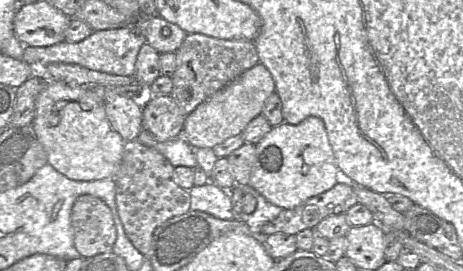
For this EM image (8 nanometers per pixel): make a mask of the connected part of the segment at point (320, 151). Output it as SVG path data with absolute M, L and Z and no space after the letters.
M309 116L299 124L284 121L255 146L255 162L248 185L278 207L293 209L342 181L326 126L319 117Z

